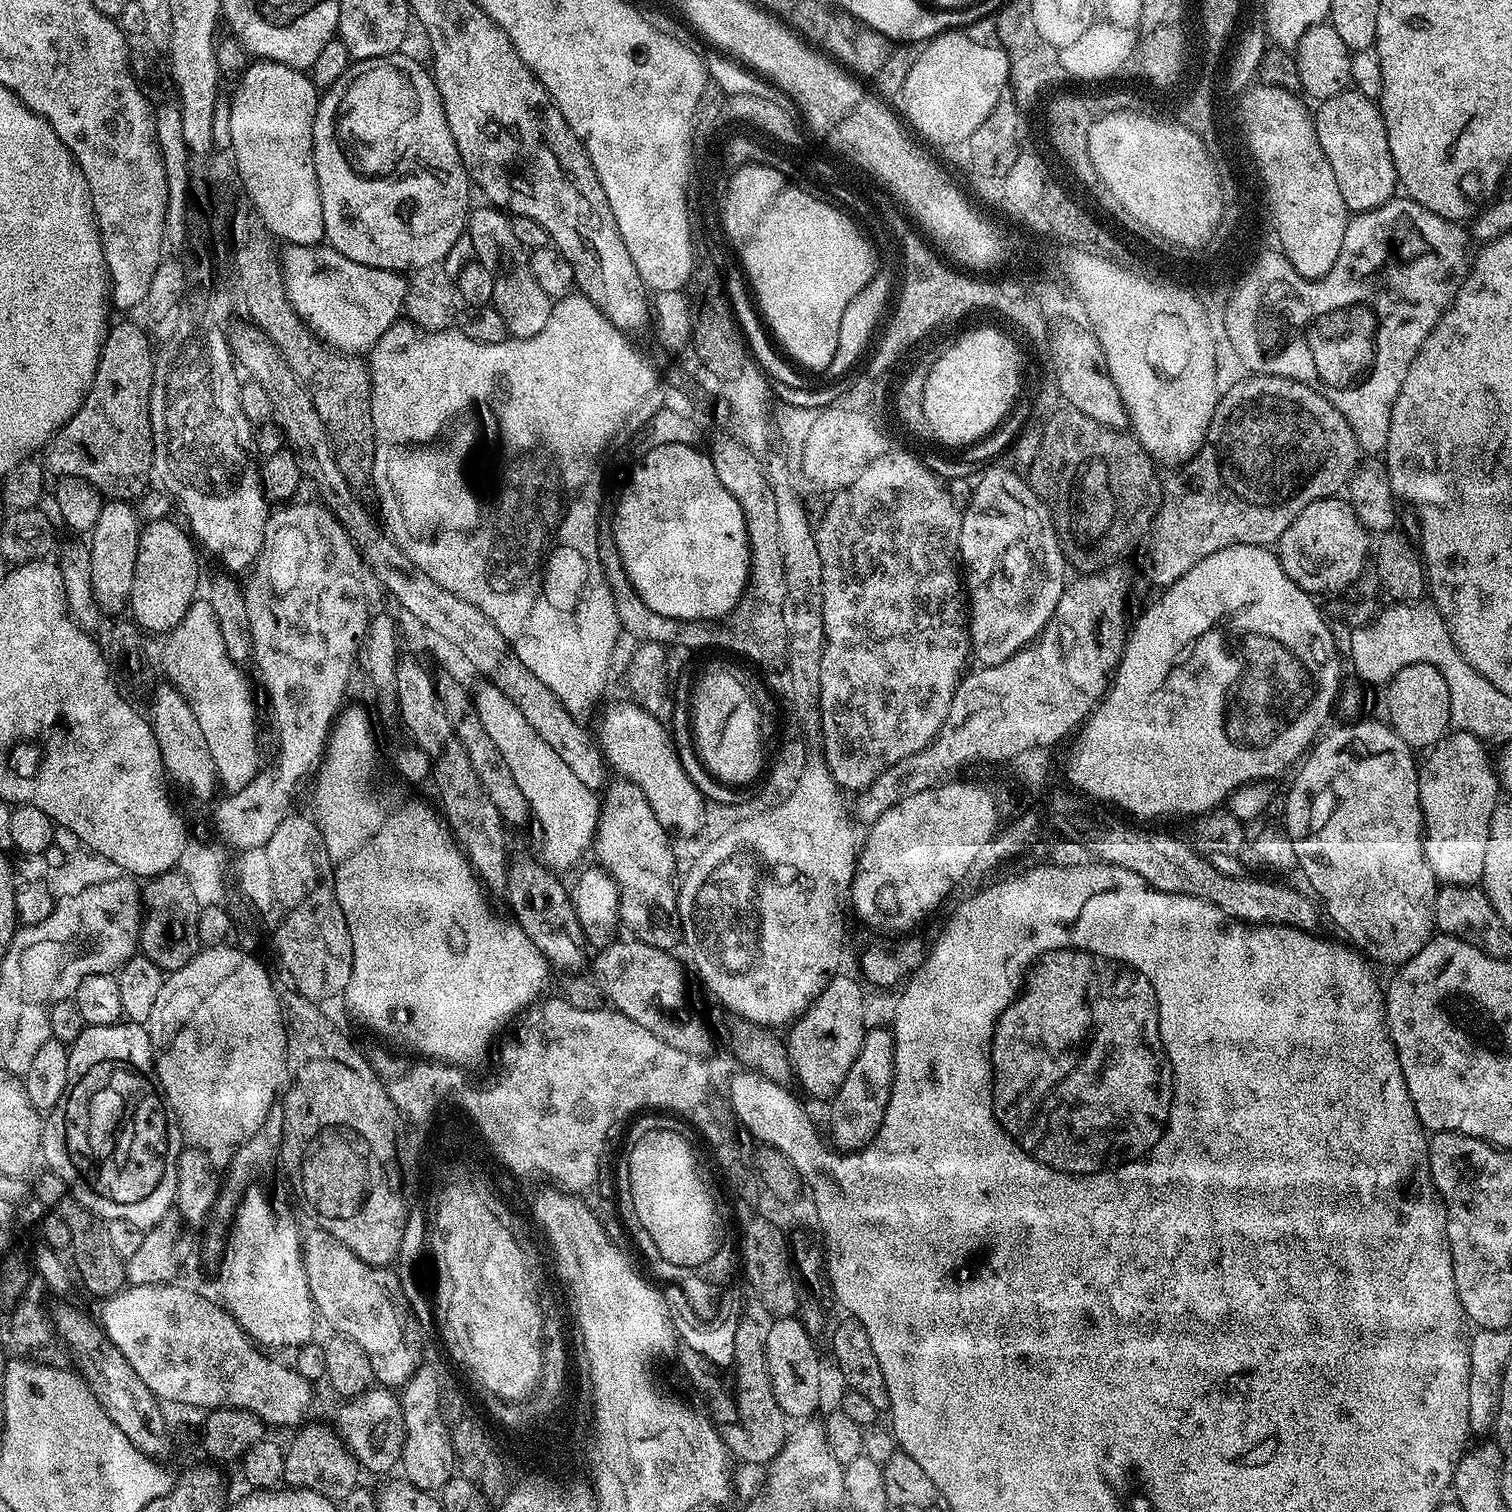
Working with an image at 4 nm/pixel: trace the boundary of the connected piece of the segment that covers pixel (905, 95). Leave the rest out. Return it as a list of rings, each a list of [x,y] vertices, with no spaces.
[[[949,30],[932,37],[923,45],[924,49],[916,52],[916,61],[910,66],[910,74],[906,74],[904,89],[898,94],[899,99],[904,99],[903,119],[912,123],[911,131],[928,139],[943,140],[968,140],[986,117],[990,110],[994,110],[997,92],[1005,79],[1005,69],[1008,67],[1008,58],[1004,49],[992,44],[979,44],[968,36],[963,36],[963,31]]]

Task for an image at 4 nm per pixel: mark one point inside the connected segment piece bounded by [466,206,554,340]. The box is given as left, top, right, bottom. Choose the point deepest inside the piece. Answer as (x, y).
(525, 307)

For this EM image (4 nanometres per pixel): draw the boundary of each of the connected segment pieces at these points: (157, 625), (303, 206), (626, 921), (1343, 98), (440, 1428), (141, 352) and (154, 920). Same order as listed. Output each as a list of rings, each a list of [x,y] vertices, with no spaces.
[[[173,520],[150,521],[140,529],[138,562],[134,562],[134,586],[127,607],[130,612],[132,608],[131,619],[145,633],[167,634],[177,628],[182,618],[186,618],[186,610],[190,610],[192,601],[197,599],[202,583],[202,567],[196,557],[197,545],[193,537]]]
[[[272,61],[248,72],[232,115],[236,153],[244,170],[244,179],[248,181],[252,196],[255,196],[265,226],[275,228],[282,236],[288,236],[288,245],[310,246],[324,240],[322,198],[318,190],[318,174],[314,170],[314,118],[317,103],[318,89],[312,83],[311,75]]]
[[[616,778],[607,785],[606,793],[608,797],[603,797],[602,803],[600,804],[600,821],[599,828],[596,831],[594,841],[594,853],[600,861],[598,861],[599,867],[606,870],[608,874],[616,881],[616,885],[620,892],[620,919],[623,927],[628,927],[633,937],[642,941],[643,944],[649,944],[655,948],[663,948],[665,950],[675,949],[675,944],[678,945],[682,940],[682,933],[680,930],[680,911],[676,905],[678,899],[678,871],[676,858],[673,850],[673,837],[670,835],[668,829],[662,826],[662,822],[658,822],[658,818],[654,814],[654,810],[650,806],[650,802],[646,802],[646,794],[642,794],[642,790],[639,788],[634,781],[625,778]]]
[[[1355,90],[1339,92],[1329,100],[1319,101],[1314,119],[1318,146],[1322,146],[1322,154],[1326,154],[1330,170],[1334,170],[1342,202],[1346,202],[1349,213],[1369,212],[1397,195],[1396,166],[1390,152],[1384,115],[1377,101]]]
[[[421,1366],[416,1369],[415,1374],[399,1389],[400,1409],[404,1419],[404,1445],[400,1455],[400,1464],[404,1468],[403,1479],[412,1484],[415,1488],[421,1488],[424,1492],[435,1493],[443,1488],[447,1480],[451,1480],[457,1471],[456,1463],[458,1457],[456,1451],[452,1448],[452,1433],[445,1422],[442,1422],[440,1413],[440,1389],[442,1381],[436,1377],[436,1372],[427,1366]]]
[[[136,322],[107,329],[100,346],[100,361],[82,406],[46,445],[49,473],[82,478],[108,500],[136,502],[149,490],[153,479],[150,426],[153,359],[153,341]]]
[[[173,870],[163,872],[160,876],[151,877],[148,884],[142,888],[142,919],[140,922],[140,942],[139,951],[150,962],[154,962],[165,973],[171,974],[186,966],[190,958],[194,958],[196,953],[201,950],[201,942],[198,938],[198,927],[196,927],[197,904],[193,900],[192,892],[189,891],[188,885],[181,880],[181,871]]]

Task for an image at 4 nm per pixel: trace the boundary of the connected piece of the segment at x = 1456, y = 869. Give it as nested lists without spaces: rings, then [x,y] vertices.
[[[1452,730],[1444,739],[1427,749],[1428,756],[1419,765],[1420,805],[1424,814],[1424,853],[1437,881],[1445,884],[1479,885],[1484,878],[1490,822],[1497,804],[1502,800],[1502,783],[1494,760],[1488,757],[1489,745],[1474,734]]]

